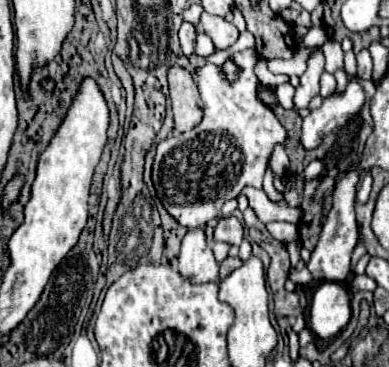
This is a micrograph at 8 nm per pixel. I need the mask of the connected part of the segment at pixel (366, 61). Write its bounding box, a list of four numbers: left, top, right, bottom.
[358,49,372,79]

